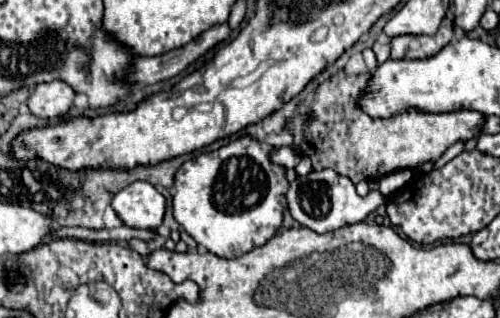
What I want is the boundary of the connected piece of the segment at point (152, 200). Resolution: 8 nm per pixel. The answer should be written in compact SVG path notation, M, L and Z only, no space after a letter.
M135 181L113 197L111 207L127 227L157 229L165 215L165 197L151 183Z

